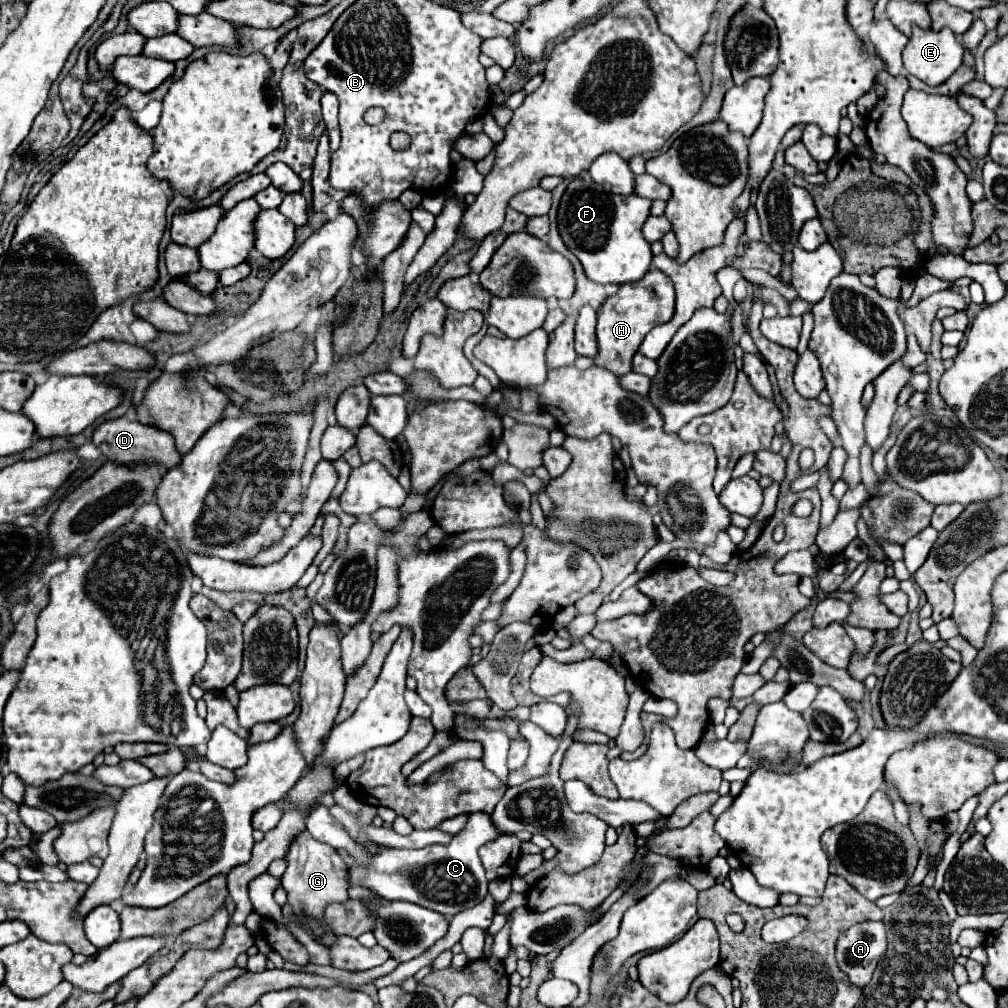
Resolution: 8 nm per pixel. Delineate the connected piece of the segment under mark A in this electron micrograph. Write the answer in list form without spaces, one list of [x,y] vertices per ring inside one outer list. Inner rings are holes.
[[[862,922],[840,934],[836,944],[836,962],[848,974],[854,986],[864,988],[876,964],[886,952],[884,922]]]

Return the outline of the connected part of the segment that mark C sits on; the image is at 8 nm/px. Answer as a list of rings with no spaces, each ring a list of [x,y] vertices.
[[[470,814],[468,824],[458,836],[454,836],[454,842],[446,846],[426,846],[420,850],[384,850],[372,856],[372,864],[368,868],[352,864],[350,882],[368,886],[386,900],[406,900],[436,910],[444,916],[454,916],[480,904],[488,894],[488,880],[482,874],[478,848],[498,836],[500,834],[494,830],[488,814]]]

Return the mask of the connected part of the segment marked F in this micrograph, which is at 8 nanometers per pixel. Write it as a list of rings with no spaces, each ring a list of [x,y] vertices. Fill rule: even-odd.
[[[588,176],[574,178],[562,196],[558,226],[566,246],[578,256],[586,276],[598,284],[626,284],[640,280],[652,262],[650,244],[642,236],[642,224],[648,220],[652,200],[642,196],[608,194]]]

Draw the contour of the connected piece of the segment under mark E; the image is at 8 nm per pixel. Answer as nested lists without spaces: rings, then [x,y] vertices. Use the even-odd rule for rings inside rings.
[[[914,26],[912,36],[902,52],[904,68],[930,86],[938,86],[938,84],[946,82],[954,74],[954,70],[958,70],[958,66],[962,64],[962,56],[964,56],[964,48],[950,28],[934,32],[934,30],[922,30],[922,28]]]

